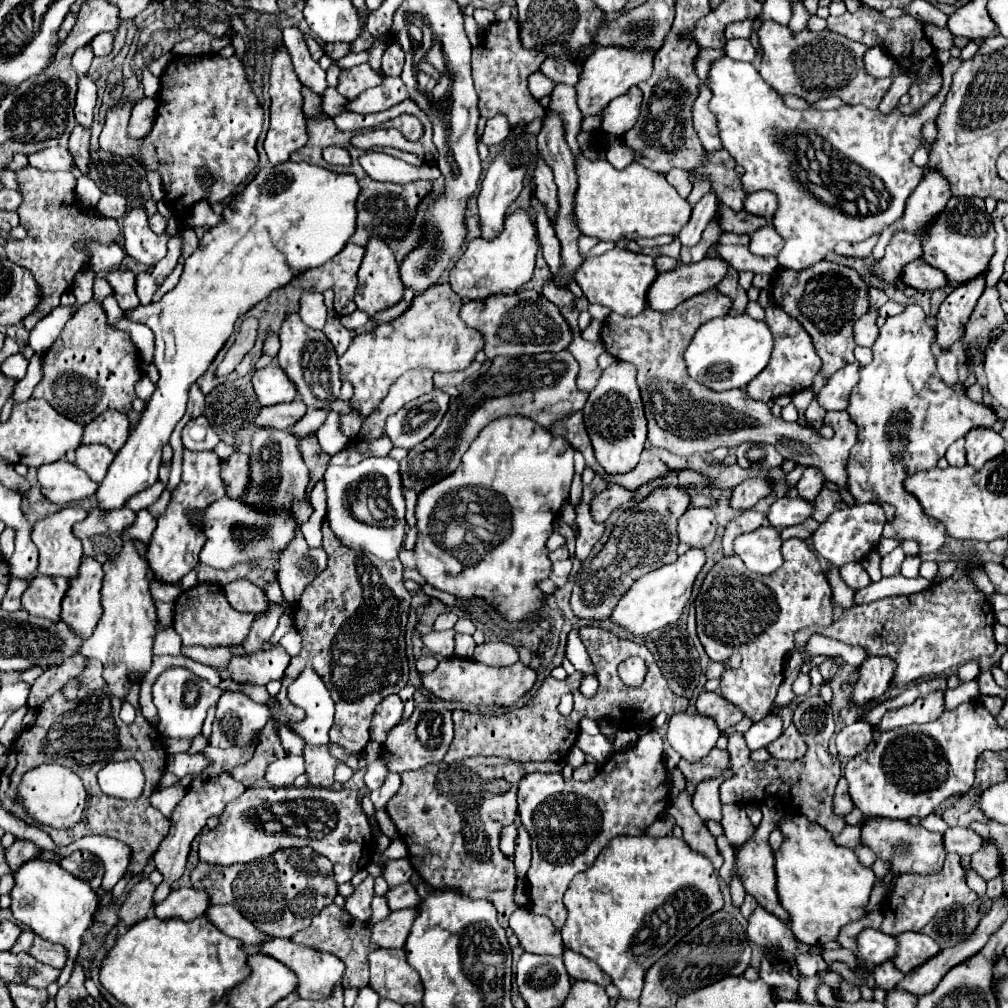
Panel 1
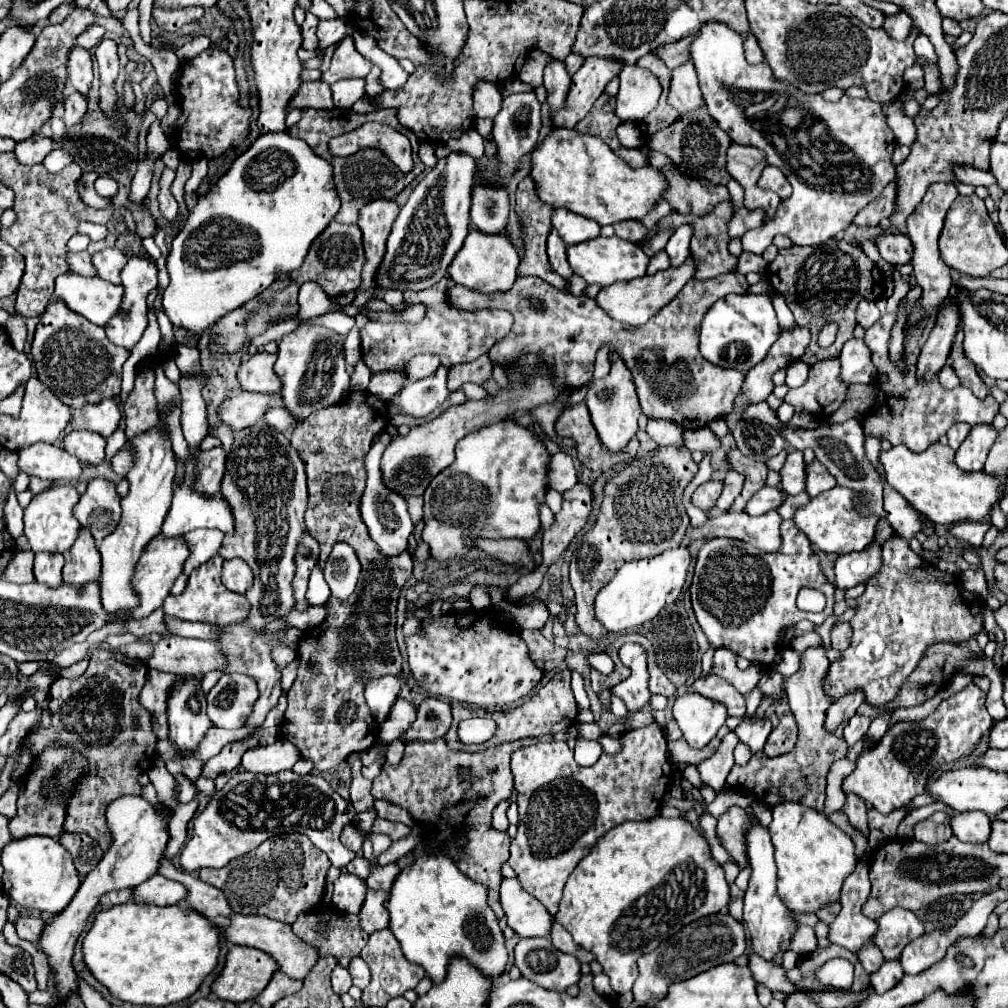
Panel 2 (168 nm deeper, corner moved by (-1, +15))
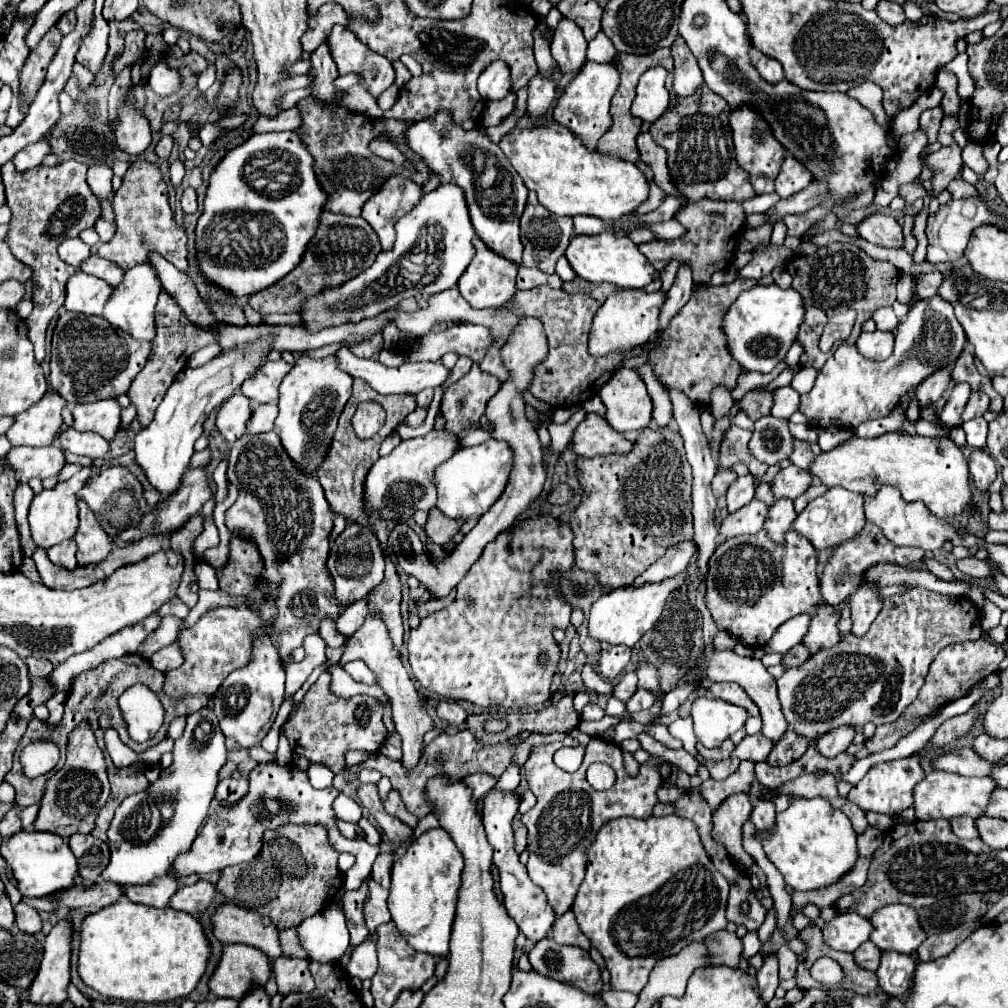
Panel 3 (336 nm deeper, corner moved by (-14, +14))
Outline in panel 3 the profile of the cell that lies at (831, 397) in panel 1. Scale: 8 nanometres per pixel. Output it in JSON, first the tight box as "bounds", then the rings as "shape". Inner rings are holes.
{"bounds":[856,330,894,360],"shape":[[[874,330],[874,332],[862,332],[858,342],[856,342],[858,350],[872,360],[884,360],[892,354],[894,348],[894,334],[892,332],[882,332],[882,330]]]}

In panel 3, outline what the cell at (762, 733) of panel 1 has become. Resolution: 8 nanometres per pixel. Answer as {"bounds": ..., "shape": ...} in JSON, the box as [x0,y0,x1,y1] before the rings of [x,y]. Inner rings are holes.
{"bounds":[732,734,774,762],"shape":[[[754,734],[754,736],[746,736],[736,748],[732,758],[738,760],[750,760],[750,762],[764,762],[770,754],[774,744],[770,744],[768,738],[764,738],[762,734]]]}

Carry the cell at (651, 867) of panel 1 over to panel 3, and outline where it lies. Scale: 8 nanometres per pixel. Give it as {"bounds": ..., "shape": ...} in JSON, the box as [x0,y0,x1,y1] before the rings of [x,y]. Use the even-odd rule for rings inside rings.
{"bounds":[572,814,728,994],"shape":[[[676,814],[650,816],[646,820],[618,818],[606,822],[588,848],[586,878],[572,904],[572,912],[580,930],[602,954],[610,972],[612,990],[638,994],[646,986],[650,970],[656,966],[650,960],[678,954],[686,944],[706,940],[710,934],[726,928],[726,898],[728,882],[706,856],[694,822]]]}

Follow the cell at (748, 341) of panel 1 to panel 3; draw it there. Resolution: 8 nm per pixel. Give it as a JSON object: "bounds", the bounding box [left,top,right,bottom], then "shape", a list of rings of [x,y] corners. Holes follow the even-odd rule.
{"bounds":[724,284,804,374],"shape":[[[778,284],[744,290],[730,306],[724,318],[724,332],[728,336],[728,350],[740,366],[768,374],[778,362],[784,360],[788,348],[798,336],[798,328],[804,318],[804,302],[794,288],[780,288]]]}

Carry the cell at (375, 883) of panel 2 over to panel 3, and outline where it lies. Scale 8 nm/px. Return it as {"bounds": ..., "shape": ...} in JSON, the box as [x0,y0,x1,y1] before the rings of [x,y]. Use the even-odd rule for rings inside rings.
{"bounds":[372,854,392,888],"shape":[[[378,854],[372,866],[372,880],[378,882],[382,888],[390,888],[390,868],[392,868],[392,856],[390,854]]]}

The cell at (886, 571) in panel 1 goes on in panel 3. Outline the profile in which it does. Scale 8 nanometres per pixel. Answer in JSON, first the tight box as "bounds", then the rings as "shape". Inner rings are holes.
{"bounds":[776,588,982,740],"shape":[[[912,588],[902,596],[886,598],[878,618],[872,622],[870,630],[864,636],[846,634],[834,648],[820,650],[806,664],[786,670],[782,678],[776,680],[786,722],[792,730],[810,740],[816,740],[818,736],[838,726],[854,726],[856,730],[860,730],[866,722],[872,722],[876,726],[896,722],[904,708],[918,696],[928,666],[936,658],[936,654],[948,644],[978,638],[982,638],[980,610],[964,596],[942,596],[924,588]]]}

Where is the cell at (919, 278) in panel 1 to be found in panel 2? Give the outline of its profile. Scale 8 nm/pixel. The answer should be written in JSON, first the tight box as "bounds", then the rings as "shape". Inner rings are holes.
{"bounds":[875,233,913,265],"shape":[[[889,233],[875,239],[875,245],[879,247],[881,257],[893,265],[907,265],[913,259],[913,245],[907,235]]]}

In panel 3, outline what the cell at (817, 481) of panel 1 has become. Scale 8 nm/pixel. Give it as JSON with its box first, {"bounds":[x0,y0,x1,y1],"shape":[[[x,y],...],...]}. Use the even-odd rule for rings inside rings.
{"bounds":[770,464,812,498],"shape":[[[790,464],[788,468],[780,470],[774,480],[770,482],[770,490],[774,494],[774,498],[798,498],[800,494],[806,492],[806,488],[810,486],[812,478],[806,470]]]}

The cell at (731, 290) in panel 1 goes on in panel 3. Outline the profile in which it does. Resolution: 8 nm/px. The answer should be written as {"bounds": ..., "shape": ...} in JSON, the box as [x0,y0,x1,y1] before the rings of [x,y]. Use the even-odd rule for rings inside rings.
{"bounds":[638,200,744,284],"shape":[[[702,200],[680,210],[676,220],[686,228],[686,234],[676,240],[654,240],[646,244],[638,244],[638,250],[650,260],[650,264],[662,272],[670,260],[678,260],[680,264],[688,264],[692,268],[692,276],[696,284],[704,284],[716,270],[722,270],[732,264],[738,236],[744,228],[744,208],[738,202],[716,202]],[[710,212],[722,212],[722,218],[710,216]]]}

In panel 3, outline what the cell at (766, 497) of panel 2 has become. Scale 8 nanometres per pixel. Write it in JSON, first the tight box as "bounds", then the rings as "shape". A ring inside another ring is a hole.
{"bounds":[718,500,768,538],"shape":[[[752,500],[750,504],[742,506],[742,510],[736,510],[732,514],[728,514],[718,528],[718,534],[722,538],[756,534],[756,532],[762,530],[766,514],[768,514],[768,506],[760,500]]]}

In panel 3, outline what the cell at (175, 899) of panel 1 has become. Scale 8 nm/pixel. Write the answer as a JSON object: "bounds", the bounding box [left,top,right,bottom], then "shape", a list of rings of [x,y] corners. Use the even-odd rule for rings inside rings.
{"bounds":[124,878,178,908],"shape":[[[156,878],[154,882],[142,884],[142,886],[124,886],[124,896],[130,902],[154,906],[154,908],[166,908],[172,894],[178,890],[176,878]]]}

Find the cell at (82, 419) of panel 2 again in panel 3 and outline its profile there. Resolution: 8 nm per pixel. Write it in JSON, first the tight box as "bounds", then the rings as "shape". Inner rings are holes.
{"bounds":[74,400,120,442],"shape":[[[102,400],[74,406],[74,428],[80,432],[96,432],[108,442],[120,430],[120,406],[116,400]]]}

